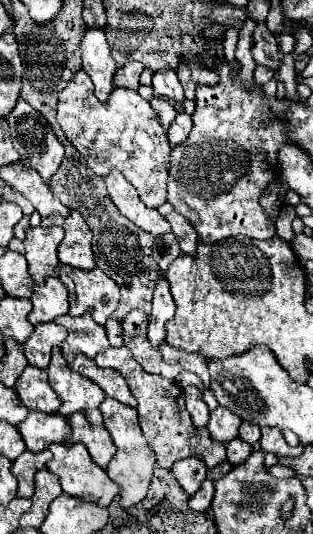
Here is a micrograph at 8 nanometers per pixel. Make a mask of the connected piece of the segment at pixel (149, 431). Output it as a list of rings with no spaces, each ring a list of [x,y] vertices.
[[[110,347],[102,353],[96,355],[96,363],[100,367],[108,367],[108,369],[116,369],[128,383],[132,395],[138,401],[138,417],[140,417],[140,427],[144,433],[144,439],[148,441],[148,445],[152,447],[154,455],[156,455],[156,463],[160,467],[170,469],[176,461],[184,459],[184,457],[198,457],[204,461],[204,465],[208,469],[220,465],[226,459],[226,447],[218,441],[214,441],[206,429],[196,429],[192,427],[192,419],[190,413],[186,411],[184,405],[184,397],[182,397],[182,389],[168,379],[156,377],[156,375],[148,375],[130,355],[130,351],[126,347]]]

